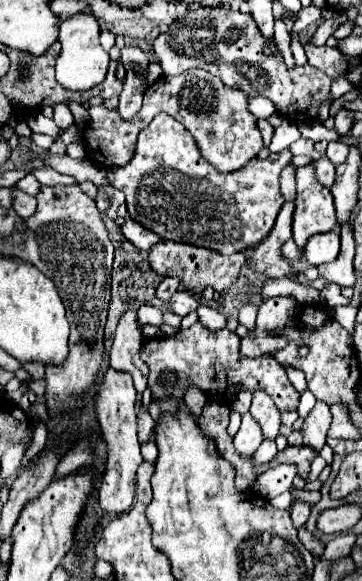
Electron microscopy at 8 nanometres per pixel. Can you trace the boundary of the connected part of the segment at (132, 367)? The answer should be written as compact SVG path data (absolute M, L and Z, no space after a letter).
M128 309L122 313L114 333L110 365L114 369L128 371L134 377L138 395L142 395L142 391L146 389L148 377L148 365L140 359L140 347L142 347L142 329L136 317L136 309Z

